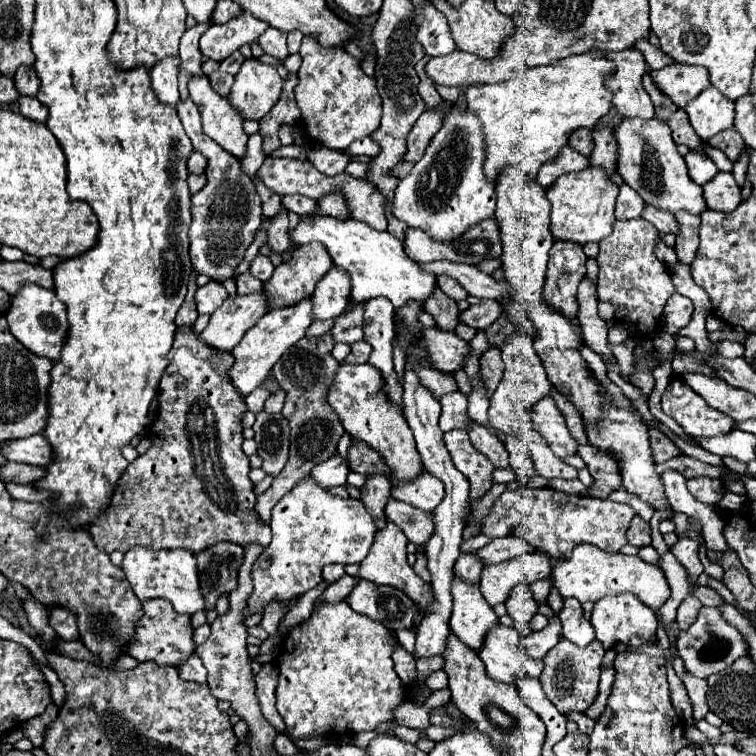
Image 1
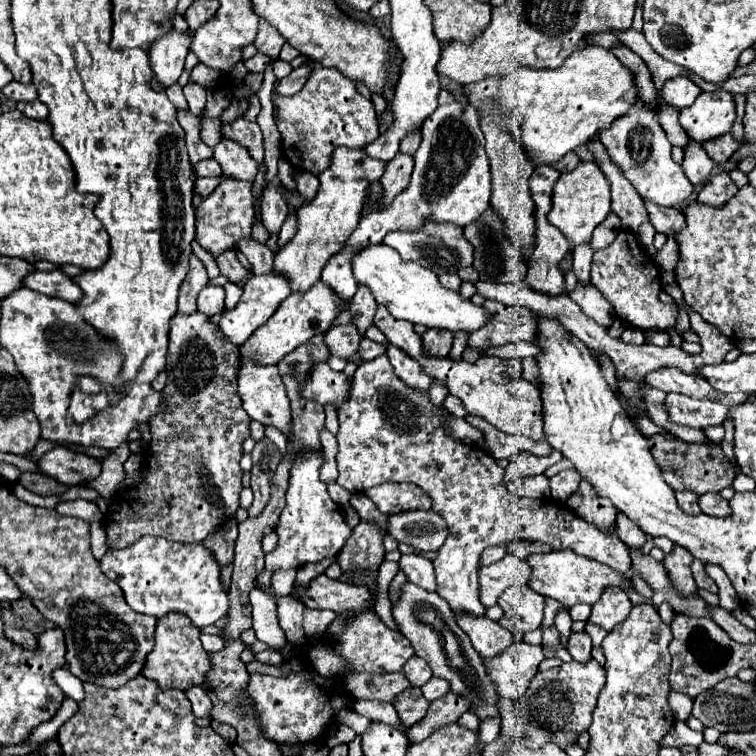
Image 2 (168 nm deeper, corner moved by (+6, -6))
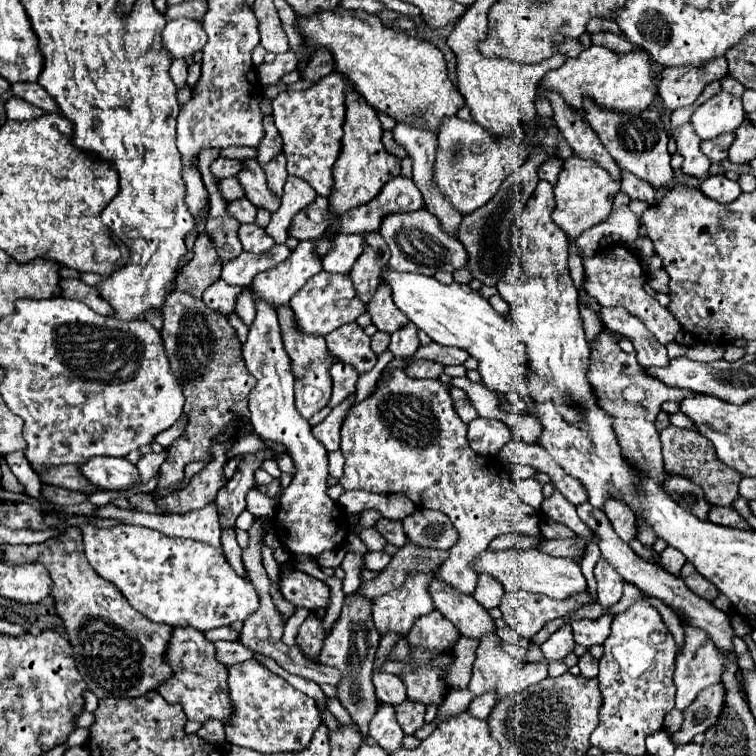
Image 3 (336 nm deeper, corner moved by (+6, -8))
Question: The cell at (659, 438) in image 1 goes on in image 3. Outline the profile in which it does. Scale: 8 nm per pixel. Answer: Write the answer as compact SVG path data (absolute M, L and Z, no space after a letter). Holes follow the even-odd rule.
M668 426L660 432L662 440L662 454L664 454L664 468L666 474L680 474L704 488L704 494L712 506L732 506L738 498L738 484L742 474L728 468L724 462L716 458L716 452L708 438L700 436L694 430L682 430L676 426Z

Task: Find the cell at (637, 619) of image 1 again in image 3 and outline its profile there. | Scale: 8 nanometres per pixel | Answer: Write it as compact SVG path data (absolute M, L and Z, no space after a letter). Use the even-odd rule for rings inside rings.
M602 556L596 562L594 568L594 576L598 582L598 602L602 606L612 606L622 598L622 586L624 586L624 578L616 572L616 568L612 568L612 564L608 564Z

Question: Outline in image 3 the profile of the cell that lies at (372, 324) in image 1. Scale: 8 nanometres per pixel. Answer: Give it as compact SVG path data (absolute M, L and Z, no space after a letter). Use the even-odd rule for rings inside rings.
M396 372L396 376L388 380L388 384L378 382L376 390L348 412L342 424L340 448L344 452L346 464L340 484L344 490L356 488L382 494L404 494L416 504L416 508L432 508L444 512L460 532L460 540L450 548L450 556L440 566L436 578L444 580L464 594L472 594L478 582L476 572L472 572L470 568L472 560L480 552L484 552L484 548L488 548L488 544L500 534L520 532L526 536L540 536L540 518L538 512L532 506L524 504L516 494L508 470L500 472L498 462L496 470L488 470L490 460L472 452L466 432L468 426L456 414L450 388L446 384L442 384L440 380L414 380L404 376L404 372Z

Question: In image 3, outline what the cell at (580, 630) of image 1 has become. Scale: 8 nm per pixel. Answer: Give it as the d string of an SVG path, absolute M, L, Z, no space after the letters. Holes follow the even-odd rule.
M586 652L578 660L578 668L580 668L580 672L582 672L584 678L596 678L598 676L598 660L590 652Z

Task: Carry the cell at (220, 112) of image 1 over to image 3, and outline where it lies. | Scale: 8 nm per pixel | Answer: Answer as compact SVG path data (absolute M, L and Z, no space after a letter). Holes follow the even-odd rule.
M244 160L244 168L242 168L238 180L246 190L246 198L256 208L262 208L268 212L276 212L280 208L280 198L276 194L272 194L272 190L268 188L264 170L256 160Z

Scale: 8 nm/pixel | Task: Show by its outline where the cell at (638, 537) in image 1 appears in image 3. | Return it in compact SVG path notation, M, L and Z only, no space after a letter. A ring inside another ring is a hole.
M610 496L604 504L604 512L612 524L612 528L616 530L616 534L624 540L630 542L636 538L636 528L634 528L634 514L632 508L628 508L628 504L624 504L622 500L616 500L614 496Z

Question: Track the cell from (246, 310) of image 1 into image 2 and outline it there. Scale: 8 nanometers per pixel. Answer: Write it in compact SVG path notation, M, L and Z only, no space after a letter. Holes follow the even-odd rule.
M270 272L270 274L264 274L264 276L252 276L252 278L246 282L244 294L242 294L240 302L236 304L236 308L222 312L222 320L218 322L218 330L220 330L222 338L228 340L228 342L232 342L234 346L242 346L242 344L248 340L248 336L250 336L258 326L262 326L262 324L276 312L276 308L280 306L280 302L282 302L284 298L288 298L290 292L292 292L292 290L290 290L286 278L280 276L280 274L272 274L272 272Z

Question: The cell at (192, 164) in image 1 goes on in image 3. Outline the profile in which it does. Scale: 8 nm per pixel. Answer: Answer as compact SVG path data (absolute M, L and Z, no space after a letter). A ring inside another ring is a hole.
M218 158L214 164L212 164L212 172L224 180L224 178L230 178L230 176L238 176L238 172L242 170L242 160L228 160L228 158Z

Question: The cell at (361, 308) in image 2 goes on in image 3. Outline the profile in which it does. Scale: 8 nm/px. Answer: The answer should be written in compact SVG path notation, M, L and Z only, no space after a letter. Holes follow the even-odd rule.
M378 230L364 236L364 252L356 260L350 276L360 300L366 304L380 284L380 274L390 260L390 248Z

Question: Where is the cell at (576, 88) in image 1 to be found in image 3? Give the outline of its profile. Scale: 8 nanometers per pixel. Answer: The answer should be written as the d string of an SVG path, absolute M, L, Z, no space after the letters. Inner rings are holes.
M590 46L586 48L578 58L566 60L560 68L550 70L542 82L540 82L540 92L544 88L552 88L554 92L560 92L576 112L582 112L582 100L584 96L592 96L596 104L604 108L616 108L616 110L636 110L642 112L646 110L658 96L658 88L654 84L654 78L658 76L652 68L652 58L648 52L636 48L628 54L616 54L604 46Z

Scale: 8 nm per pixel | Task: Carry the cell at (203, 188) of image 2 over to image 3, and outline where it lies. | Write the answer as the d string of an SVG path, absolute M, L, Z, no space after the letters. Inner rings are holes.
M226 178L226 180L220 180L220 190L222 190L222 196L232 202L232 200L238 200L238 198L244 198L244 188L240 186L240 182L236 178Z

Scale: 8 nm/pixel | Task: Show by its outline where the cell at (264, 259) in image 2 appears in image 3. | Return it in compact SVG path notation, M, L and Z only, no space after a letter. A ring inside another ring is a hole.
M242 224L240 230L240 242L244 246L246 252L254 252L254 254L260 254L260 252L266 252L268 248L272 248L276 242L266 234L264 228L260 228L258 224Z

